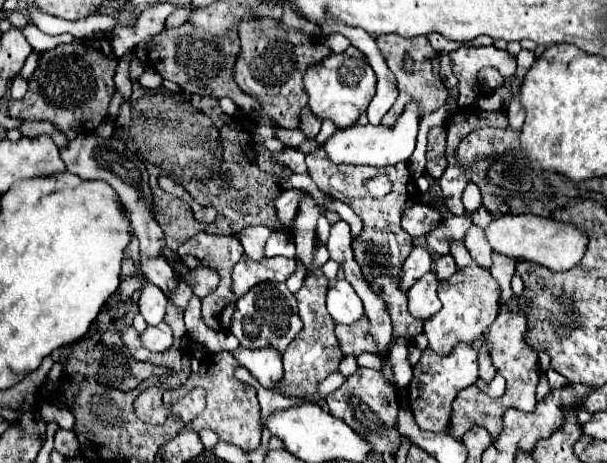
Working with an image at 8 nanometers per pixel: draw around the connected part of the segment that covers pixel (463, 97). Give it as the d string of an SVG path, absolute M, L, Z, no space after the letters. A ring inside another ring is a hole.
M460 47L450 53L454 61L454 73L460 79L458 107L470 107L478 97L478 71L484 67L496 67L504 77L516 71L516 61L506 53L490 47Z

